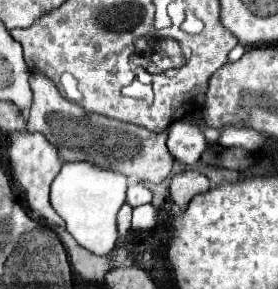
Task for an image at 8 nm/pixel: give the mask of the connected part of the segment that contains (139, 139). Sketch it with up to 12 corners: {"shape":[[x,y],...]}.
{"shape":[[31,74],[27,130],[65,162],[161,184],[167,130],[89,114]]}

